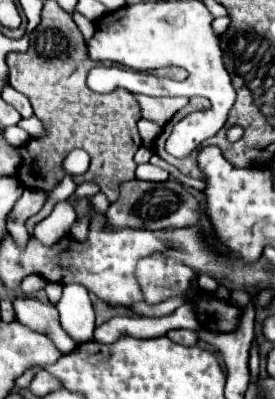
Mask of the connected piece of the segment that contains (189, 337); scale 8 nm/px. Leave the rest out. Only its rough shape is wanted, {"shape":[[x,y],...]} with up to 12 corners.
{"shape":[[189,329],[169,331],[167,337],[179,345],[197,343],[195,331]]}

